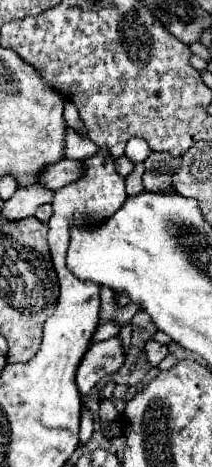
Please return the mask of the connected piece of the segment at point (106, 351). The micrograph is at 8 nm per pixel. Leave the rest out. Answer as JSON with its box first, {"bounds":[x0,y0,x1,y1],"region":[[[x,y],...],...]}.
{"bounds":[75,337,123,395],"region":[[[111,337],[107,341],[91,345],[83,355],[75,373],[79,393],[87,395],[95,387],[95,383],[99,383],[105,375],[115,373],[121,365],[123,365],[123,349],[119,337]]]}

